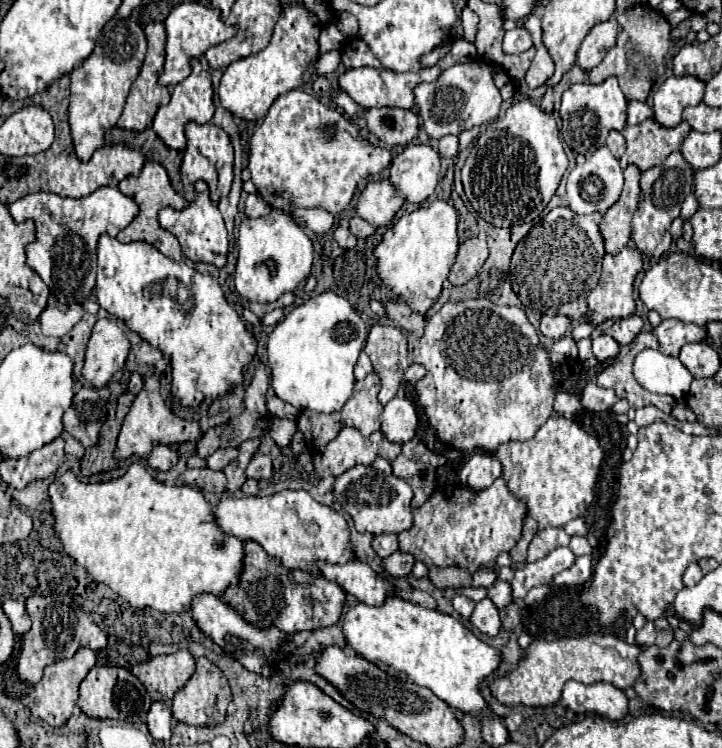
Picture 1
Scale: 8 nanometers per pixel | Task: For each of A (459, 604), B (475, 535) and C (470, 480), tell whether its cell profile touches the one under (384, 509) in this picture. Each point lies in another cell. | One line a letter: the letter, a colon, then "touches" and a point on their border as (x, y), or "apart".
A: apart
B: touches (411, 524)
C: apart

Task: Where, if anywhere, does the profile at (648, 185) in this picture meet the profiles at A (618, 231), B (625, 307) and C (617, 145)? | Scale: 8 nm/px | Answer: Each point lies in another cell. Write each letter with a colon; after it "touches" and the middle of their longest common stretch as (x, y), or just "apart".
A: touches (635, 208)
B: touches (636, 248)
C: apart

